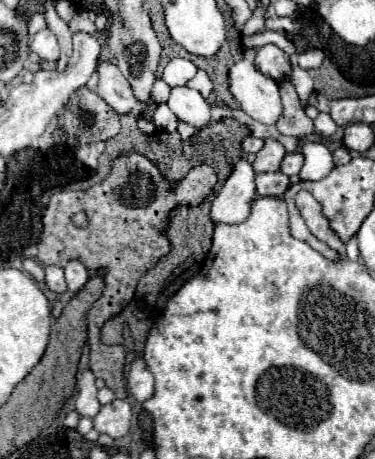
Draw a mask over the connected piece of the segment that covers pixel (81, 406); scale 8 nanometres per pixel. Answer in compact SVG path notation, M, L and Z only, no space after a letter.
M86 370L82 376L80 376L80 390L78 390L78 398L76 398L76 412L82 416L82 418L94 418L98 412L100 412L100 402L96 398L96 392L98 388L94 386L94 374L90 370Z

